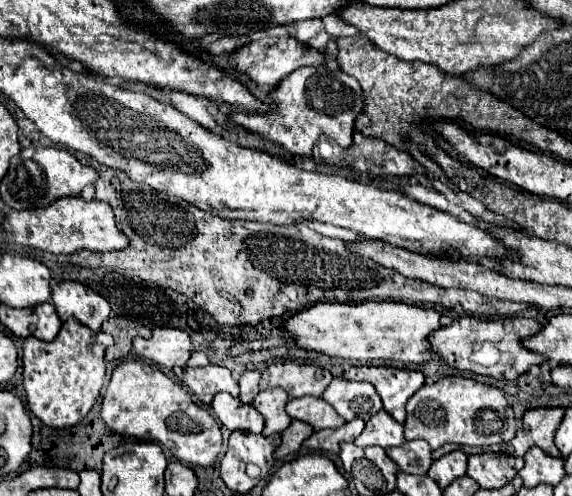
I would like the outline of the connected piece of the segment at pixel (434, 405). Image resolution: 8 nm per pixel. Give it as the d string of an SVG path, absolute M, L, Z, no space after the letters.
M445 376L433 384L425 384L417 390L407 404L405 438L423 438L433 450L451 442L461 446L485 446L509 442L517 432L513 408L509 406L501 388L481 384L471 378Z

